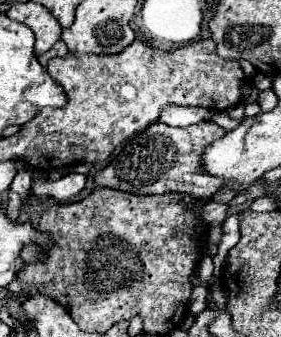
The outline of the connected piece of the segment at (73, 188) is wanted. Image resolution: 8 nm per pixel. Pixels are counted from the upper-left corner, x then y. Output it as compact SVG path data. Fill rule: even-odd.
M66 174L60 180L54 182L42 182L36 180L32 182L32 190L38 196L50 196L56 202L70 202L74 196L80 194L80 190L86 184L86 174Z

